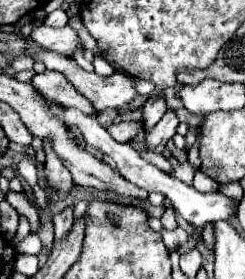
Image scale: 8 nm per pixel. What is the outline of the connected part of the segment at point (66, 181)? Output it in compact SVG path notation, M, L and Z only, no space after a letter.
M44 139L44 153L46 153L46 183L54 185L62 191L70 191L74 185L72 177L64 169L62 161L56 157L56 153L52 149L52 141L48 141L48 139Z

